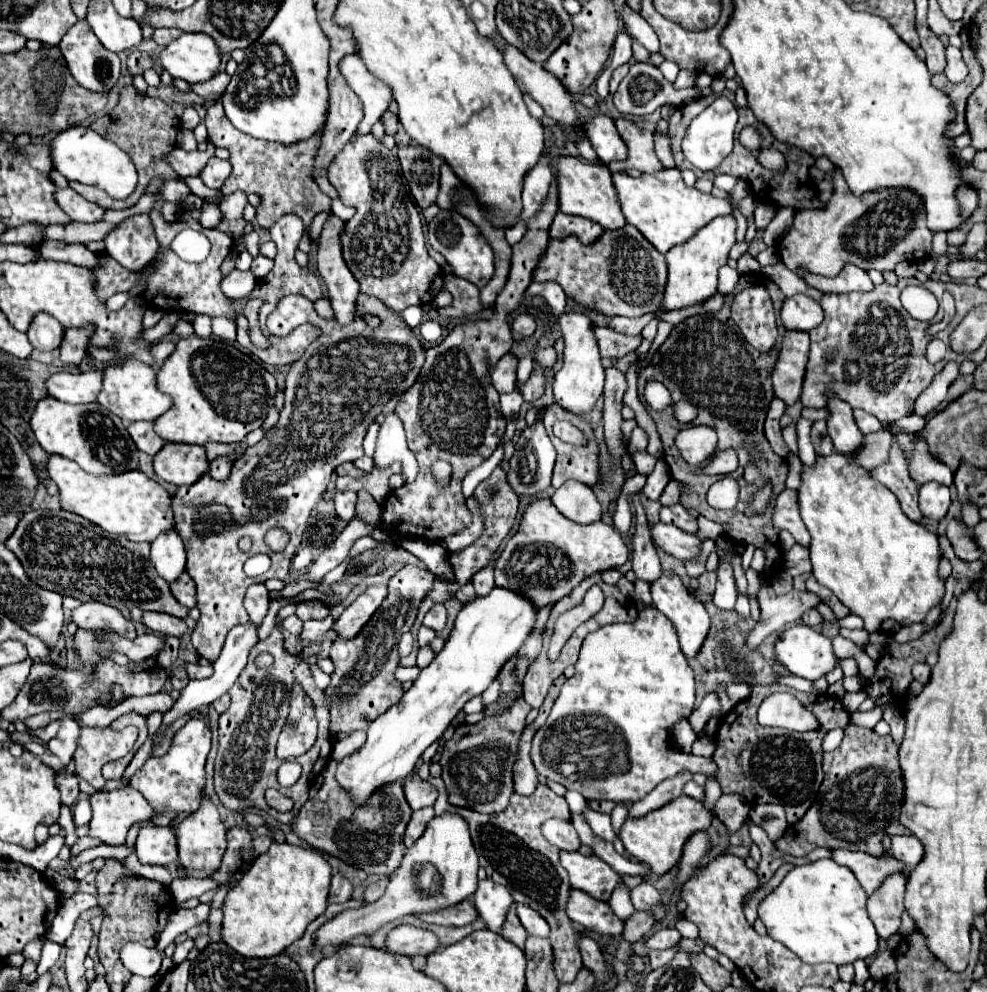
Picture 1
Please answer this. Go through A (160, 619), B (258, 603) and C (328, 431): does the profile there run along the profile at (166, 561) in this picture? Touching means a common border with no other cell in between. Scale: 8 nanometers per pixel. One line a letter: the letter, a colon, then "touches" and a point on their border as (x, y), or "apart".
A: apart
B: apart
C: touches (183, 546)

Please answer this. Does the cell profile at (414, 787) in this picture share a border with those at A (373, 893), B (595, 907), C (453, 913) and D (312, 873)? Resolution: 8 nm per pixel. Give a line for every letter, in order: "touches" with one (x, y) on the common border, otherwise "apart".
A: apart
B: apart
C: apart
D: apart

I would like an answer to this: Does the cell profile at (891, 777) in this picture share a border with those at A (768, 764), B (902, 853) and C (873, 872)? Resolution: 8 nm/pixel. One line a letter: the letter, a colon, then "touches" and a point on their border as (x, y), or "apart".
A: touches (823, 774)
B: touches (901, 835)
C: touches (860, 851)

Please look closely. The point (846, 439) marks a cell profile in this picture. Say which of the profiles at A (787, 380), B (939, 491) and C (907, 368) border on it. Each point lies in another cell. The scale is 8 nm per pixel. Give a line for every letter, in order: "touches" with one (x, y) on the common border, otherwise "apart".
A: apart
B: apart
C: touches (838, 398)

